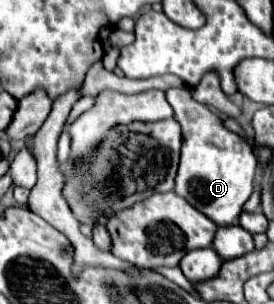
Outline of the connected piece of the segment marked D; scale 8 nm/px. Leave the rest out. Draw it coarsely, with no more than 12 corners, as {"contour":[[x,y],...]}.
{"contour":[[187,87],[175,193],[217,225],[253,193],[257,157]]}

